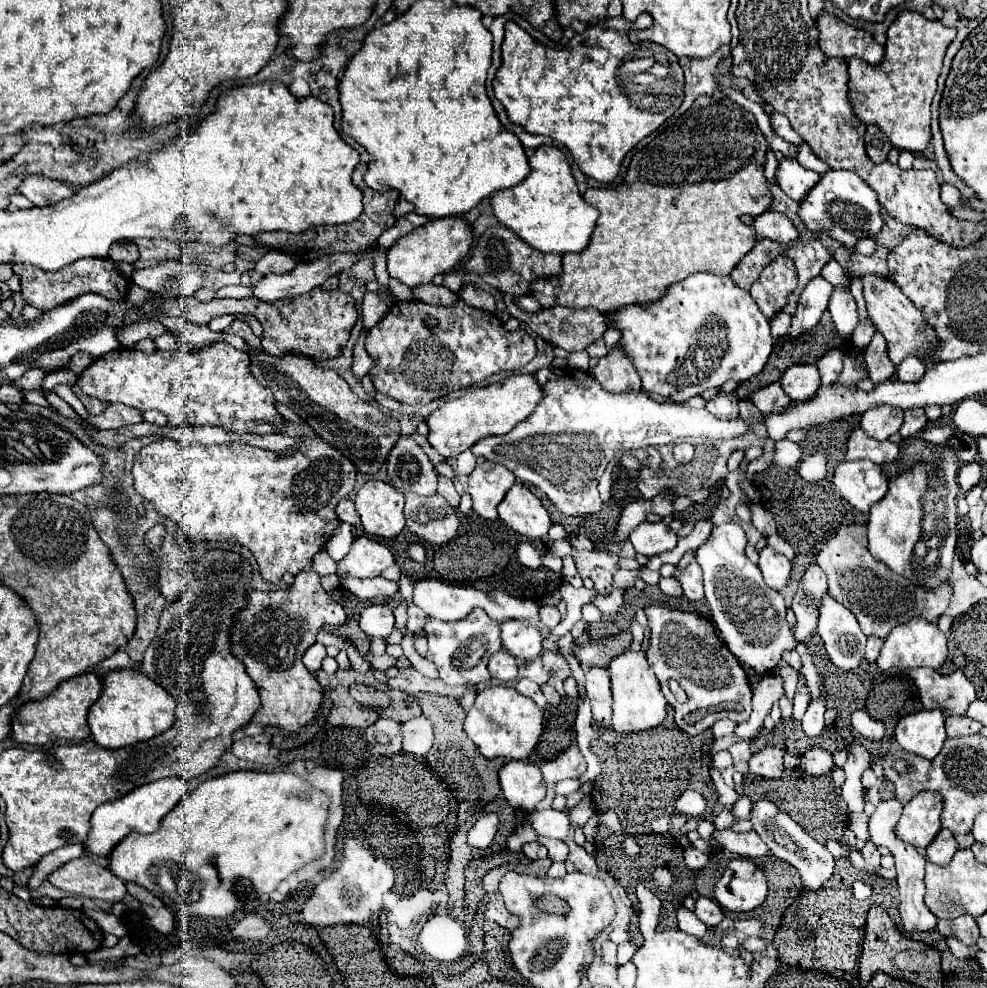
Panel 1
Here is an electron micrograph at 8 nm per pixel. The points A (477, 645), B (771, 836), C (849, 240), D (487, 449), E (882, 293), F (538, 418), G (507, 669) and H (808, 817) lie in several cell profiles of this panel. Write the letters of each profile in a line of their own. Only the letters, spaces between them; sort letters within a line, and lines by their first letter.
A
B
C
D F
E
G
H

